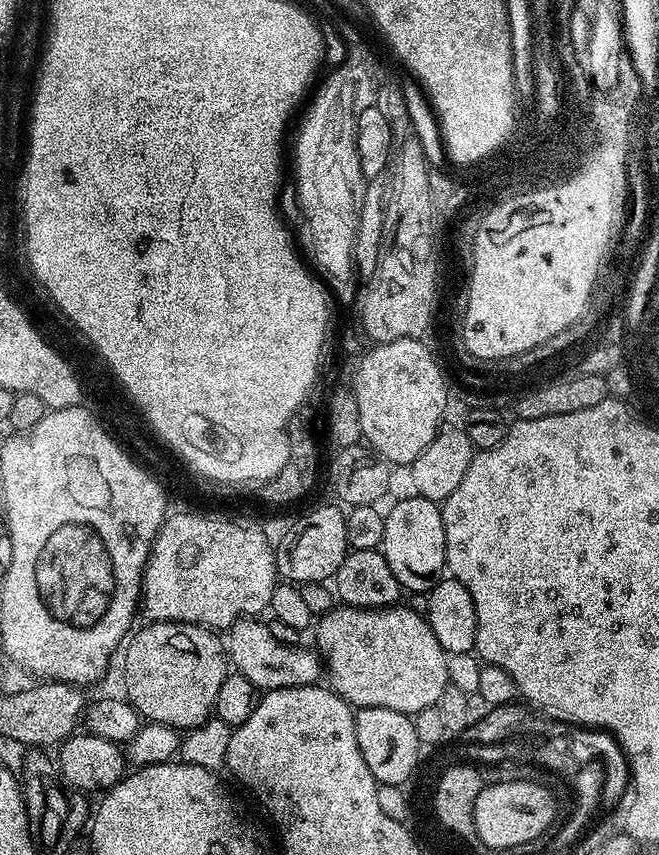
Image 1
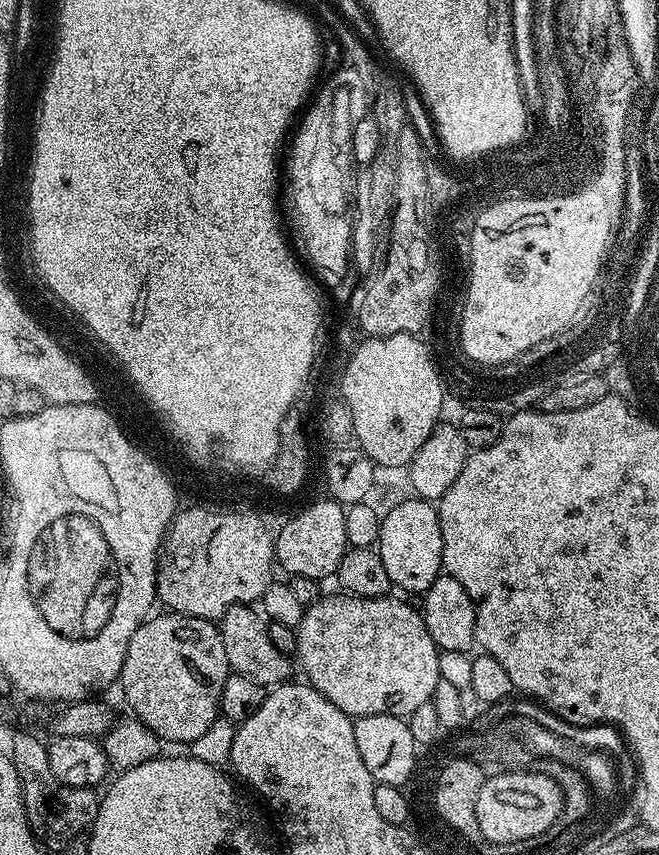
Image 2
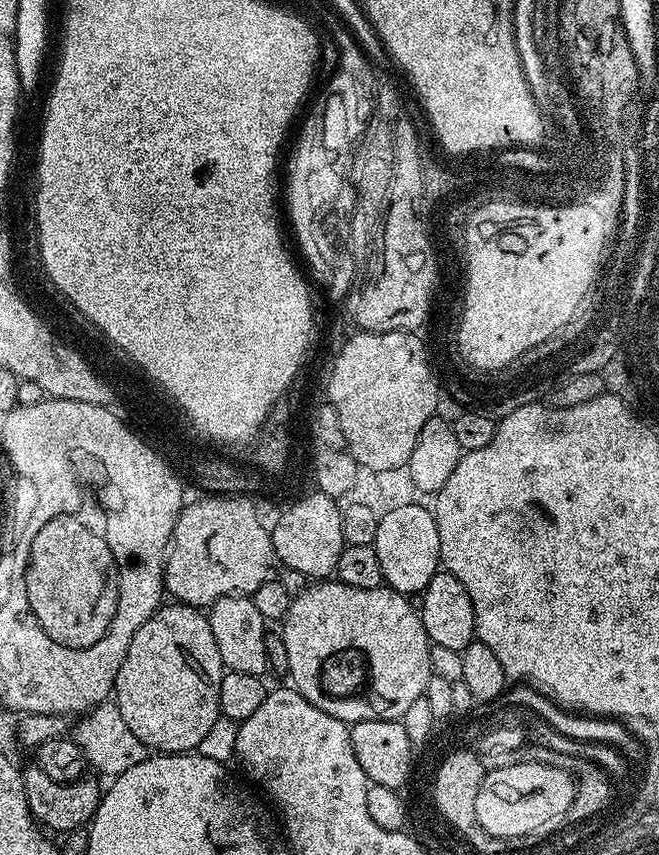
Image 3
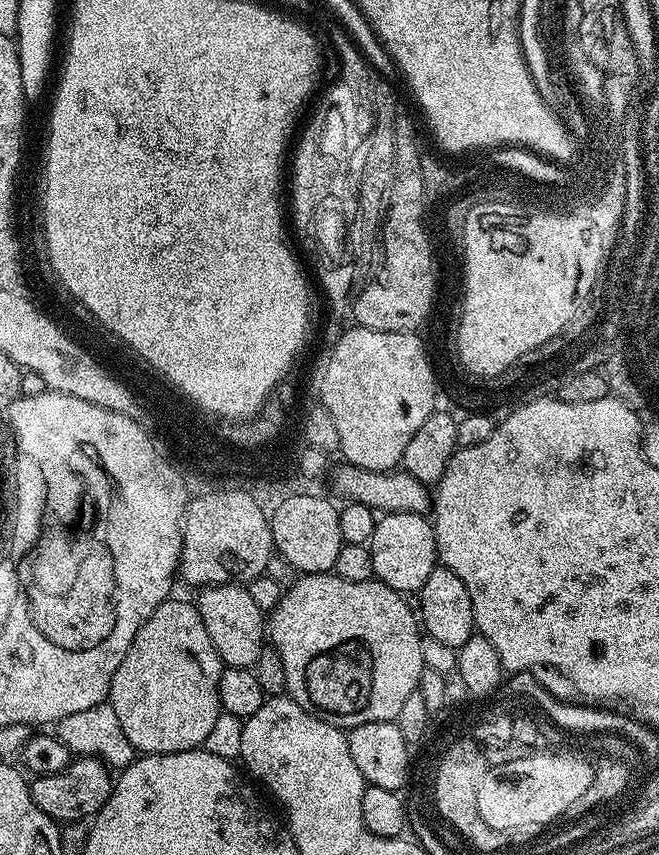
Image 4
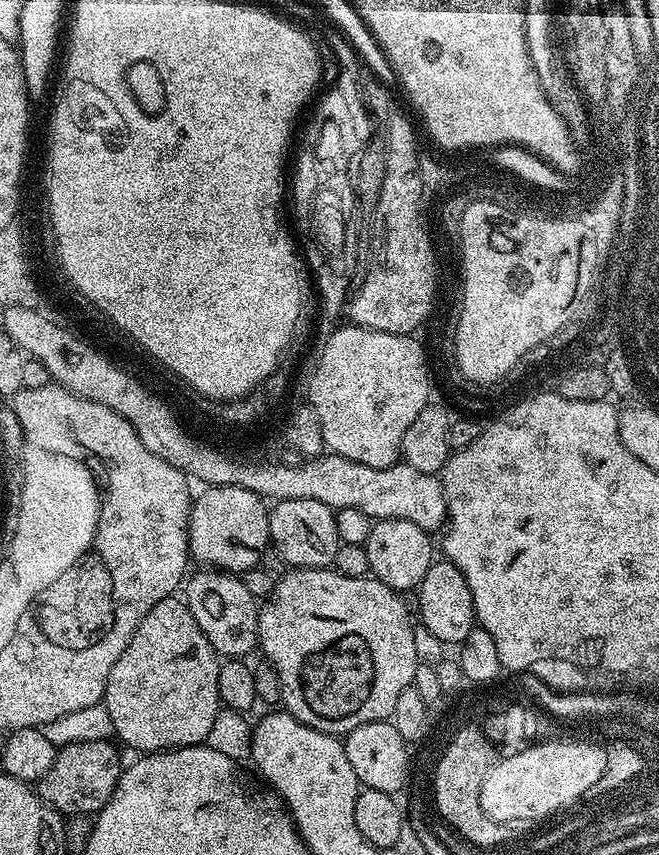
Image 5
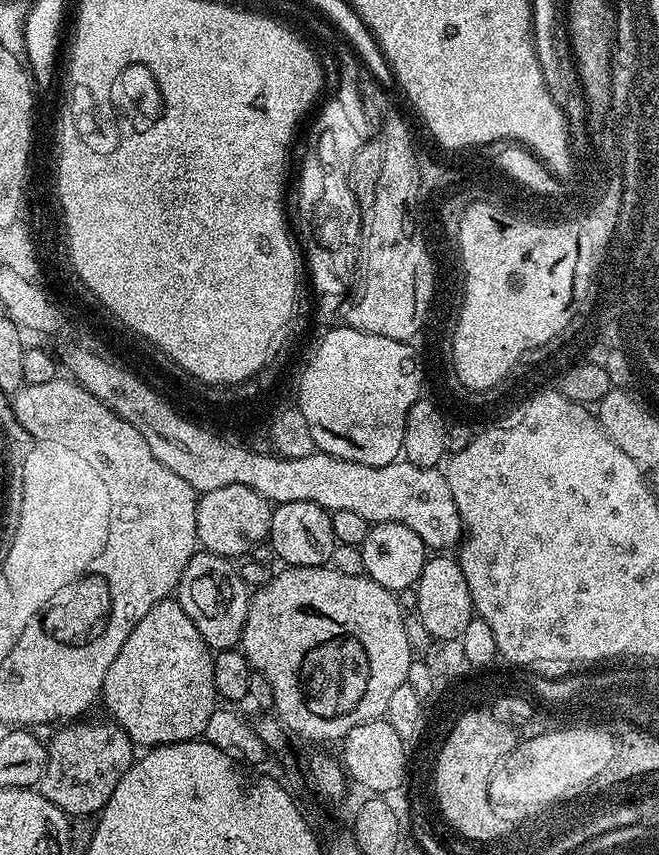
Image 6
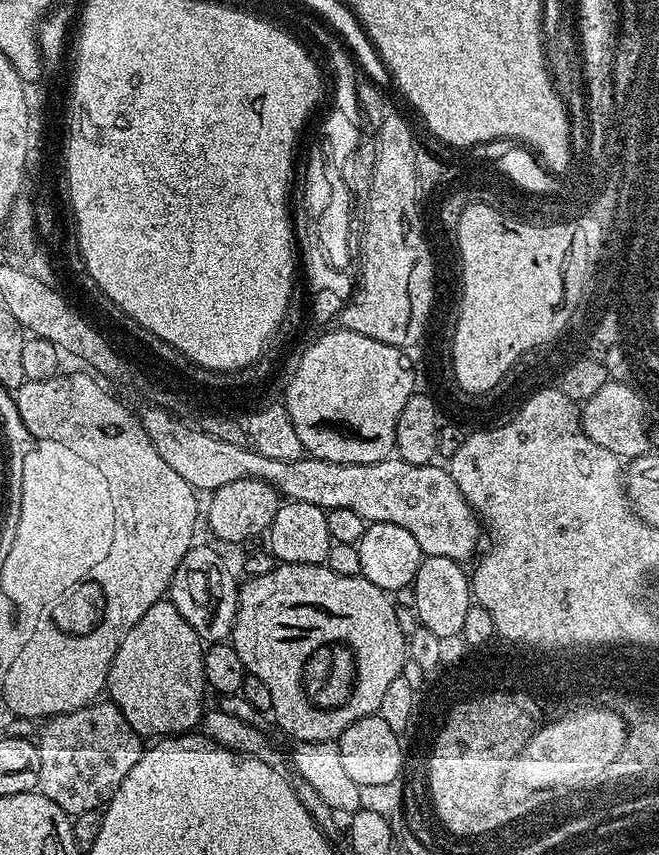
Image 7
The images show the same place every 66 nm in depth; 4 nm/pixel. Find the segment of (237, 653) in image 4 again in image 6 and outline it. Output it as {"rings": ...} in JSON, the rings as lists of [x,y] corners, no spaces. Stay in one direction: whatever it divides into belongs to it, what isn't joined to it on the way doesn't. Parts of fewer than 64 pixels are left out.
{"rings":[[[197,551],[190,558],[186,570],[182,570],[174,598],[182,606],[182,610],[190,614],[190,622],[198,626],[198,634],[202,634],[209,648],[223,650],[239,645],[246,626],[250,589],[242,582],[237,565],[229,557]]]}

